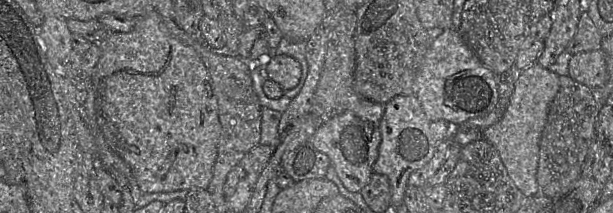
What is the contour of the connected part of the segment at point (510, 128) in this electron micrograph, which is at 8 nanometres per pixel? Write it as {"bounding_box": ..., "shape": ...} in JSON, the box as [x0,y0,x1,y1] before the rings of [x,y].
{"bounding_box":[482,62,560,197],"shape":[[[537,62],[519,71],[514,90],[502,118],[482,131],[482,138],[499,152],[510,178],[525,197],[539,192],[537,170],[540,141],[547,122],[549,105],[560,88],[559,75]]]}

